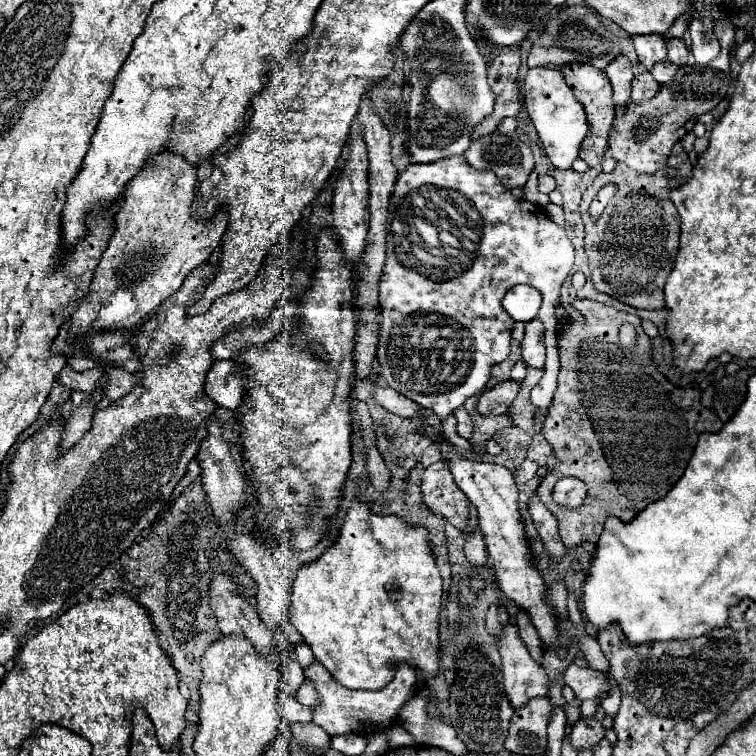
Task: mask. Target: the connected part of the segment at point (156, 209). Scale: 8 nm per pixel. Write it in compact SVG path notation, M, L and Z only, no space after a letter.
M164 149L160 151L160 155L154 155L126 185L124 201L116 213L116 231L110 237L106 251L102 253L86 297L72 313L72 327L76 327L76 335L86 335L102 329L136 329L148 317L148 313L152 313L162 301L166 301L170 295L174 295L174 291L180 289L182 281L192 269L210 259L226 231L228 211L218 209L208 221L196 219L192 215L198 181L196 171L198 167L194 163L188 163L182 155L174 155L172 151Z

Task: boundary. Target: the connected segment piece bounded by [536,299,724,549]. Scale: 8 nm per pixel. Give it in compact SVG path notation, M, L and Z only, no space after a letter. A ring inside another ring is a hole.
M586 299L574 301L572 305L582 311L586 323L558 323L558 351L562 369L558 375L554 401L542 429L546 441L554 447L554 455L558 457L560 465L552 467L536 489L538 499L556 515L560 537L568 549L582 543L594 545L602 533L606 517L614 515L622 521L630 521L648 503L662 499L682 477L692 457L698 435L704 431L716 433L724 425L712 409L702 405L700 387L676 387L658 371L656 365L652 365L654 361L648 359L648 355L652 353L652 339L644 333L640 317ZM622 323L632 323L636 327L636 351L626 351L620 345L618 331ZM562 477L578 477L586 483L588 495L578 509L564 509L552 501L552 487Z

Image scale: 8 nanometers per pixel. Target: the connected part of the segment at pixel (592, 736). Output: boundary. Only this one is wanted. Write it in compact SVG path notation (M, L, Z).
M580 719L570 733L570 745L576 751L594 749L602 739L604 739L604 727L598 719Z

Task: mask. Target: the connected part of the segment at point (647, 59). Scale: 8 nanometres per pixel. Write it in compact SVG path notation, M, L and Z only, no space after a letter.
M634 35L632 37L640 63L650 71L660 59L666 59L664 37L660 35Z

